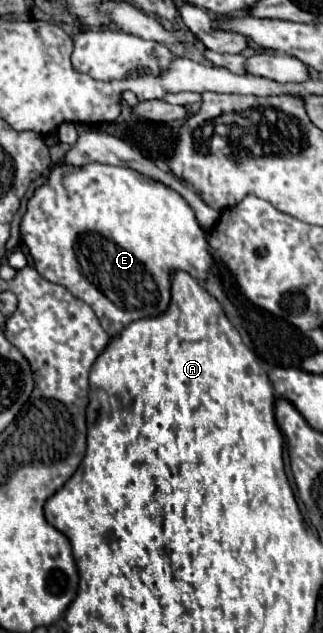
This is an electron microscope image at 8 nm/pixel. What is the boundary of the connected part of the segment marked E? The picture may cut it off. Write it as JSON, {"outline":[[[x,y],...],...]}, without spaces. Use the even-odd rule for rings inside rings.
{"outline":[[[56,163],[52,169],[50,169],[50,175],[48,175],[48,181],[44,185],[40,185],[32,199],[28,201],[28,209],[24,213],[24,219],[20,223],[20,239],[26,243],[26,247],[30,249],[30,255],[34,259],[34,267],[38,269],[38,273],[52,281],[52,283],[58,283],[62,287],[66,287],[74,297],[86,301],[96,317],[100,319],[104,331],[114,337],[118,335],[128,323],[136,321],[136,319],[142,319],[142,317],[150,317],[150,315],[158,315],[162,311],[166,311],[168,303],[170,303],[170,275],[174,269],[182,269],[182,271],[188,271],[192,277],[196,279],[206,279],[208,275],[208,269],[212,267],[212,255],[208,251],[208,243],[206,243],[206,237],[204,237],[204,231],[200,229],[196,217],[194,217],[194,211],[192,207],[170,187],[166,187],[164,183],[148,177],[148,175],[142,175],[134,169],[128,169],[128,167],[120,167],[120,165],[106,165],[106,163],[88,163],[88,165],[82,165],[82,167],[74,167],[70,163]]]}

